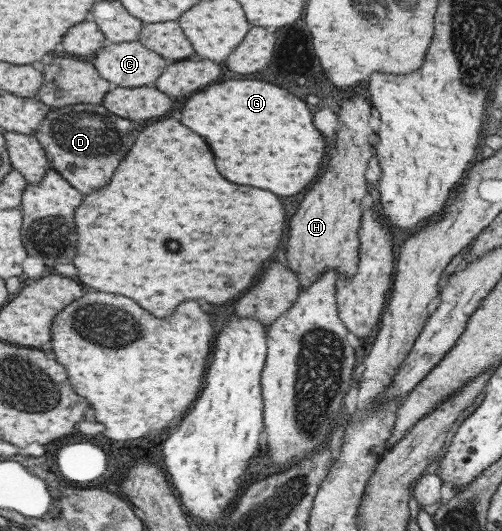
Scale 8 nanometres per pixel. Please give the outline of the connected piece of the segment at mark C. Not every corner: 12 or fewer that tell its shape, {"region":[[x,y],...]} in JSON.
{"region":[[138,39],[92,62],[113,87],[155,87],[171,64]]}

